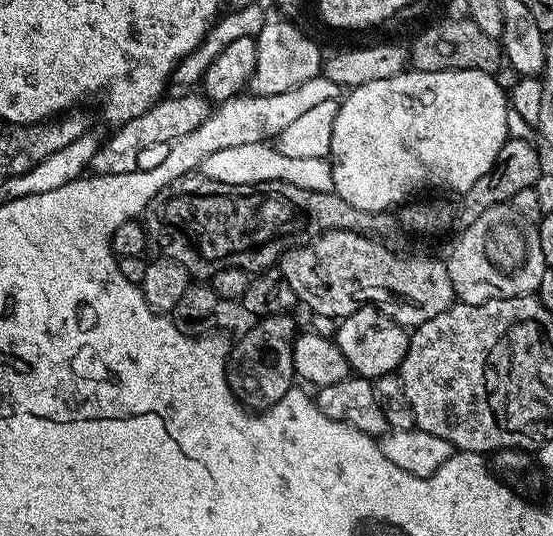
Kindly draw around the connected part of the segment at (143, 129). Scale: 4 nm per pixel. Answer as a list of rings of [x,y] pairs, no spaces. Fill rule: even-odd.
[[[186,91],[180,95],[162,96],[161,100],[138,117],[120,124],[112,136],[106,136],[95,151],[88,168],[96,175],[127,175],[138,172],[137,160],[152,149],[172,146],[173,142],[183,139],[183,135],[191,135],[211,114],[211,102],[208,97],[197,91]]]

